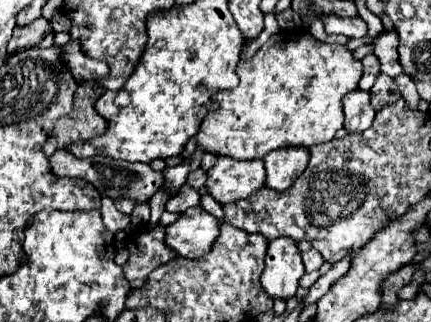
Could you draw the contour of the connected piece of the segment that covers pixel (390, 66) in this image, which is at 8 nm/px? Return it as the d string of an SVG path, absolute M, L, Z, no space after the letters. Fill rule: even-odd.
M387 30L373 40L373 54L381 62L383 74L397 78L403 72L403 68L397 62L397 34L395 34L395 30Z

